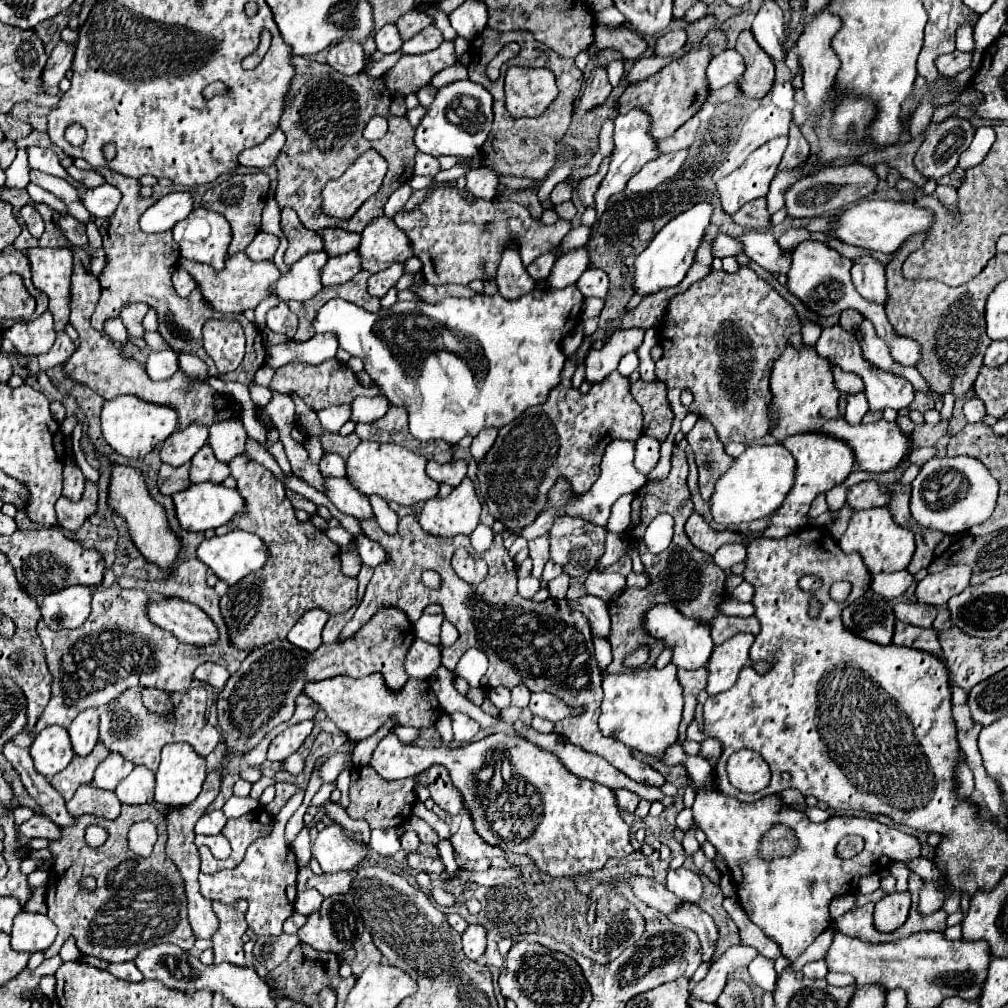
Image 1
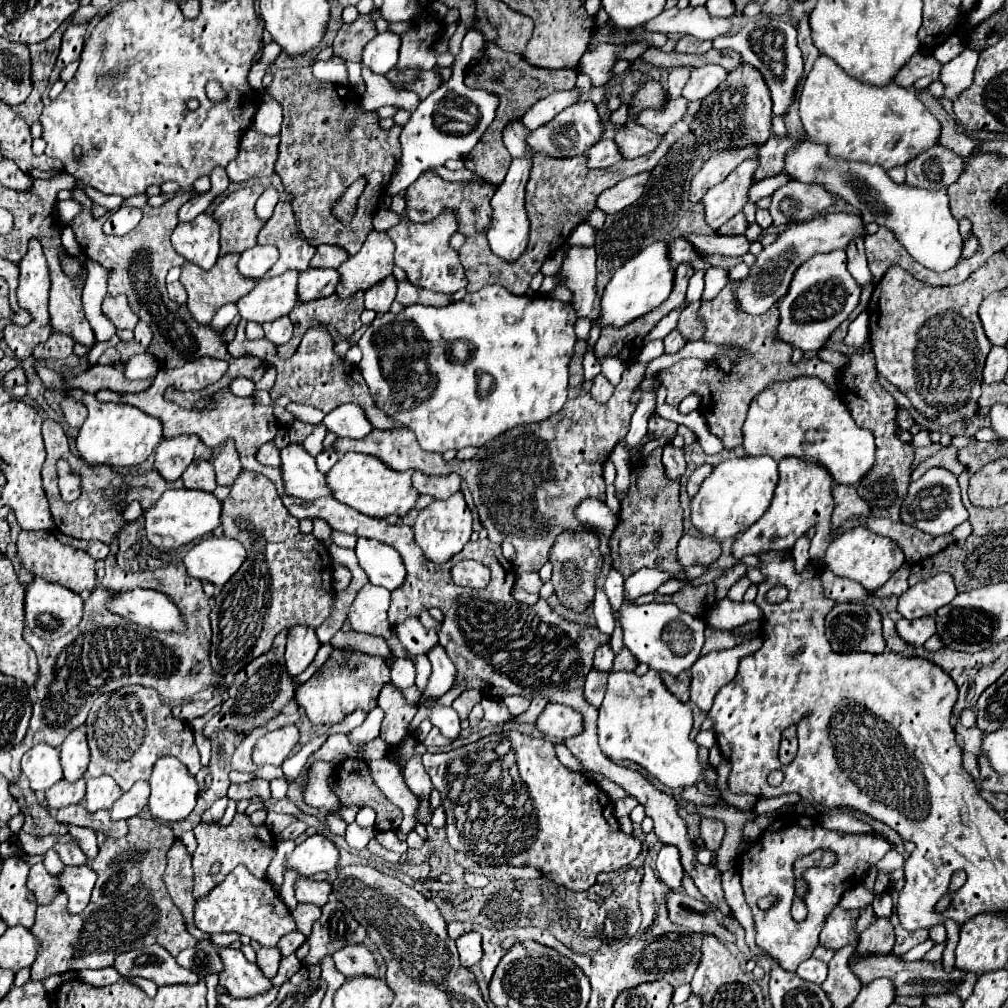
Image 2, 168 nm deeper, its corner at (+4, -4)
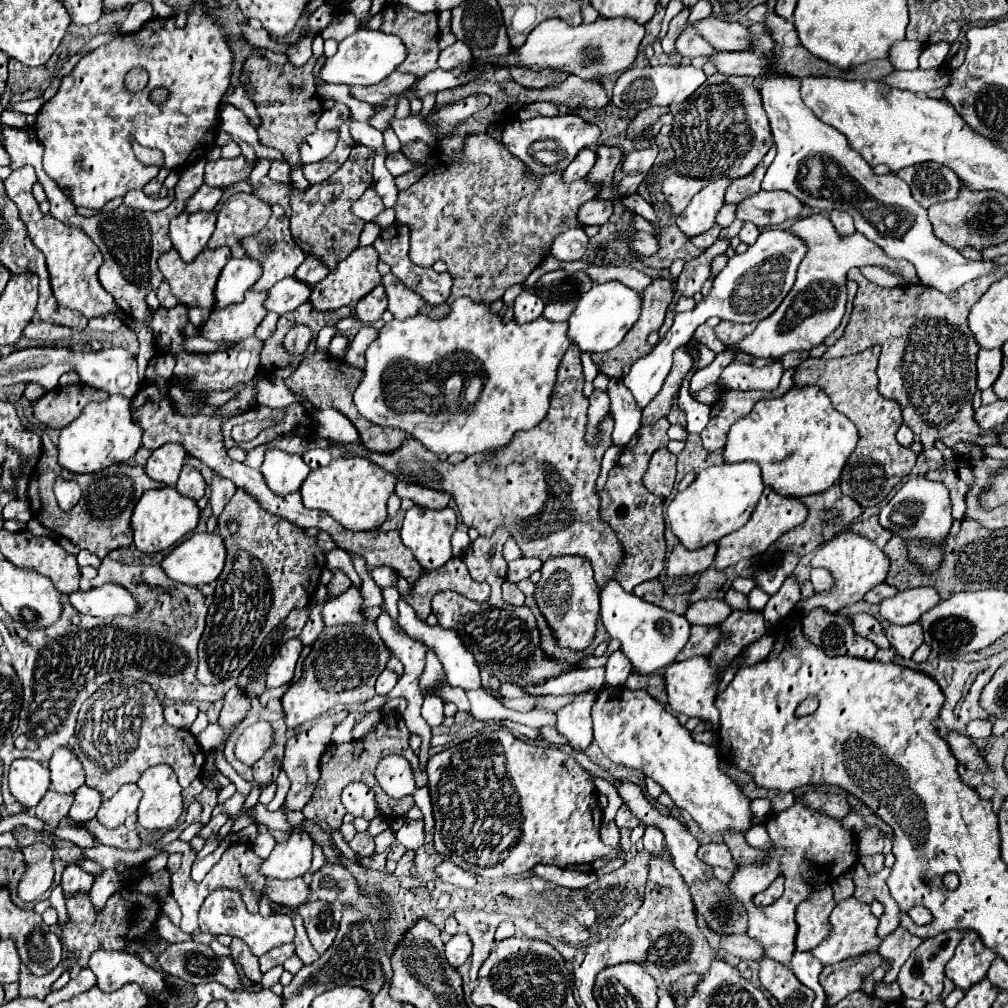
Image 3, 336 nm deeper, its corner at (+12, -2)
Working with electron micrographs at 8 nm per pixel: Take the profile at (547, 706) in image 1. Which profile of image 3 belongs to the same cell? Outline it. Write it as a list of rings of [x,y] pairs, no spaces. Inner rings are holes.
[[[587,689],[575,697],[573,703],[565,705],[557,711],[557,731],[567,737],[567,741],[575,747],[585,751],[593,743],[593,729],[591,729],[591,707],[597,701],[597,691]]]

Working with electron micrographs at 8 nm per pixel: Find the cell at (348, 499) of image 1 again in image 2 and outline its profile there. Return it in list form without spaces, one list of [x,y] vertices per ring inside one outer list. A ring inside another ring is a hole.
[[[289,443],[281,451],[281,471],[287,495],[299,499],[317,499],[333,495],[325,483],[325,475],[315,467],[315,459],[301,443]]]

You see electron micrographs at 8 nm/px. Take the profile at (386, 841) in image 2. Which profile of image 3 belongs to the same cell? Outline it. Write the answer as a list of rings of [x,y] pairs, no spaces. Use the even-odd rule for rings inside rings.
[[[367,831],[357,833],[357,835],[349,841],[349,847],[351,847],[357,855],[361,855],[361,857],[367,857],[367,855],[371,855],[371,853],[375,851],[373,837],[371,837]]]

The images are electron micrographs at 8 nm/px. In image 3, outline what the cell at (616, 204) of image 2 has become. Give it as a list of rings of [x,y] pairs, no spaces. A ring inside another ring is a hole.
[[[589,201],[579,207],[579,227],[589,227],[597,225],[601,227],[603,223],[609,221],[613,213],[613,203],[611,201]]]

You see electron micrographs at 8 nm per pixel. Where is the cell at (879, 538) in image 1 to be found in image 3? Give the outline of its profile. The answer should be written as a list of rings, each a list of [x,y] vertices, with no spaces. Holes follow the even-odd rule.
[[[845,531],[845,533],[837,535],[835,539],[831,539],[829,543],[825,543],[815,553],[815,557],[811,559],[811,567],[823,567],[823,569],[831,571],[835,581],[833,581],[833,587],[829,589],[829,593],[815,594],[805,601],[799,601],[797,606],[801,614],[806,614],[816,607],[824,607],[831,613],[833,611],[837,613],[841,607],[861,601],[863,595],[869,589],[873,589],[875,585],[885,581],[887,569],[889,569],[889,561],[887,561],[887,555],[873,541],[867,541],[865,537],[859,537],[859,535],[851,533],[851,531]]]

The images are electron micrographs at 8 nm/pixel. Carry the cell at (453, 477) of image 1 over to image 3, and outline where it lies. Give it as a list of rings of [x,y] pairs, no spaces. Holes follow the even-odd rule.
[[[399,481],[395,485],[395,495],[399,495],[401,499],[411,499],[415,505],[421,505],[427,509],[437,509],[437,511],[445,509],[451,499],[451,497],[447,497],[447,493],[439,493],[439,491],[411,485],[411,483],[403,483],[403,481]]]

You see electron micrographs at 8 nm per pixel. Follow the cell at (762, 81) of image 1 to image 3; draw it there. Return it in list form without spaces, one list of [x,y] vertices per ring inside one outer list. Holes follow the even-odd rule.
[[[721,73],[707,77],[705,85],[677,107],[669,139],[675,151],[673,165],[677,175],[705,181],[749,175],[773,145],[769,119],[753,77],[729,77]]]

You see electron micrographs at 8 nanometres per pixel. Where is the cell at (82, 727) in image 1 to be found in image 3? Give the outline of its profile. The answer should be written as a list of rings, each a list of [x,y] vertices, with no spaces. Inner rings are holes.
[[[57,749],[49,761],[51,771],[51,789],[55,793],[75,793],[83,783],[83,767],[79,765],[77,757],[69,749]]]

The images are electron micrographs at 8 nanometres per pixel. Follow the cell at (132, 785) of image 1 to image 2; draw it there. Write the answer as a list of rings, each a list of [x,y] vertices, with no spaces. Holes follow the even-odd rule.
[[[137,781],[127,793],[123,793],[111,807],[111,819],[129,819],[141,813],[149,799],[149,783]]]

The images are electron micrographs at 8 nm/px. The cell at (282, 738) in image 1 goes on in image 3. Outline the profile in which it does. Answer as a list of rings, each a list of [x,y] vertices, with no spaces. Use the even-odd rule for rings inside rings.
[[[259,721],[241,733],[235,745],[235,757],[245,765],[253,765],[271,747],[271,741],[273,741],[271,725],[267,721]]]

